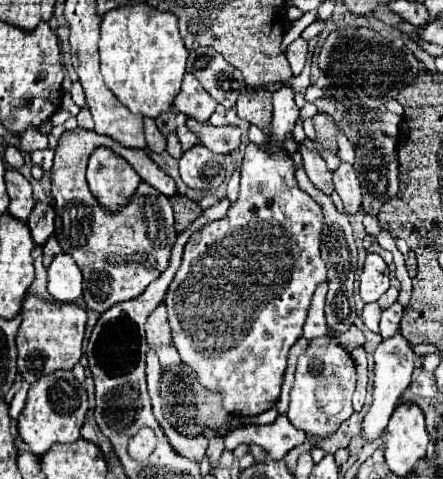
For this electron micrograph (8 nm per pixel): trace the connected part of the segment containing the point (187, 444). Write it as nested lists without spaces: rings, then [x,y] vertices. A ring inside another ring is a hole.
[[[169,423],[161,425],[161,429],[163,429],[169,445],[171,445],[181,457],[187,457],[187,459],[197,461],[197,463],[203,459],[208,445],[208,441],[203,435],[201,435],[201,437],[185,437],[183,433],[175,431]]]

